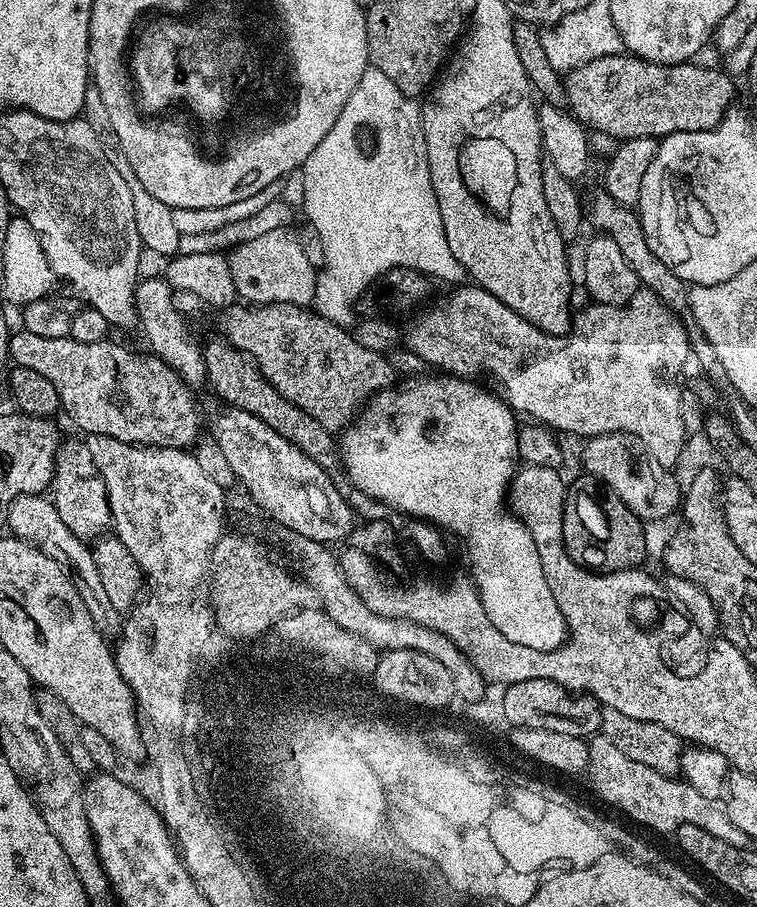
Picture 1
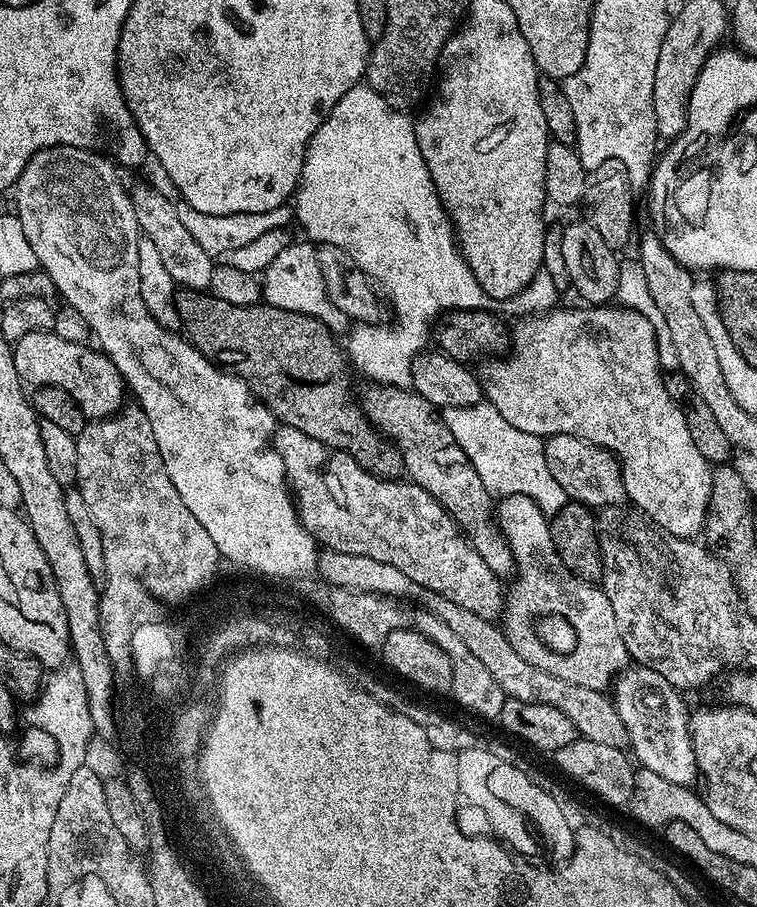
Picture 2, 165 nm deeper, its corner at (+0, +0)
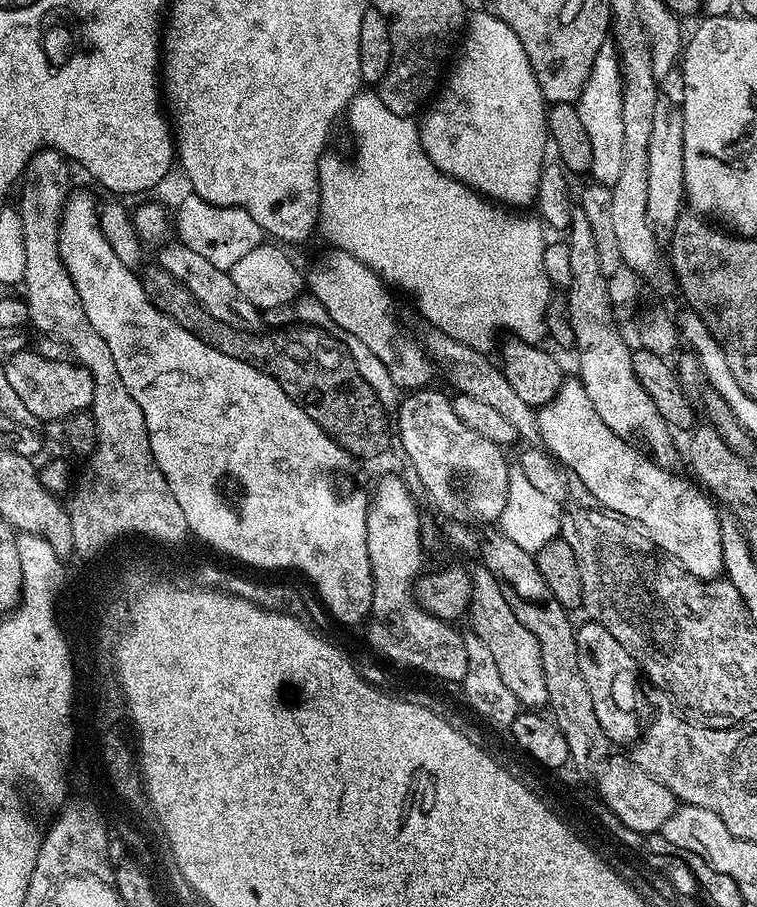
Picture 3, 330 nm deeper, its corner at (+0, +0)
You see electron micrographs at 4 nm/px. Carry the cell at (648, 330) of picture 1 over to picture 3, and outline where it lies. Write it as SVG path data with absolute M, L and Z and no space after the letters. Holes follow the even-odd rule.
M565 379L553 400L549 404L544 404L536 412L536 425L540 431L539 443L565 469L568 467L584 483L585 490L593 496L591 499L599 507L635 522L647 533L652 543L663 555L675 560L690 575L700 580L714 580L723 573L724 541L720 534L720 512L717 505L691 479L688 481L683 480L680 476L671 476L666 469L659 468L651 460L653 459L651 455L643 456L635 448L637 447L635 443L614 434L614 430L610 430L610 426L606 426L606 422L598 418L598 410L594 410L584 389L584 383L580 379Z

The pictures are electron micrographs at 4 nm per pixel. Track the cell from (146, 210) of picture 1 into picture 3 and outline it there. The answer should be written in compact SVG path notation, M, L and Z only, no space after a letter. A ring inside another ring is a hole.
M168 242L159 249L160 257L158 263L160 267L170 270L190 294L208 311L218 322L226 322L235 328L243 328L249 332L259 332L265 327L264 317L261 309L255 308L242 294L238 291L238 286L234 286L231 275L227 271L219 269L209 262L208 259L202 258L197 251L192 250L190 246L181 242Z

